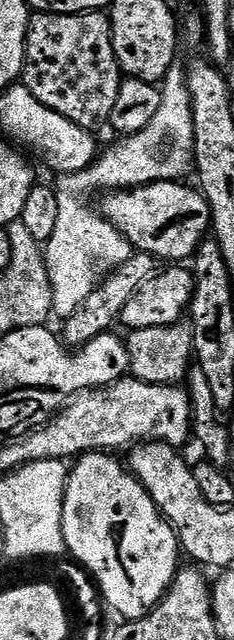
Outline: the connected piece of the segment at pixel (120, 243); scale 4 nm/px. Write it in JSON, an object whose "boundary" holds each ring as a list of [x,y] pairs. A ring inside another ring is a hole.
{"boundary":[[[173,68],[161,83],[161,108],[157,116],[141,132],[120,137],[95,161],[75,174],[65,174],[58,179],[57,228],[45,244],[45,257],[49,284],[53,288],[52,311],[67,319],[77,304],[89,296],[89,292],[103,281],[104,272],[116,270],[133,252],[129,240],[113,224],[87,203],[90,194],[113,190],[129,190],[133,186],[148,186],[150,182],[174,182],[186,179],[195,164],[195,133],[193,132],[193,108],[191,93],[187,87],[187,75],[182,69]],[[63,262],[84,262],[103,270],[63,270]]]}

